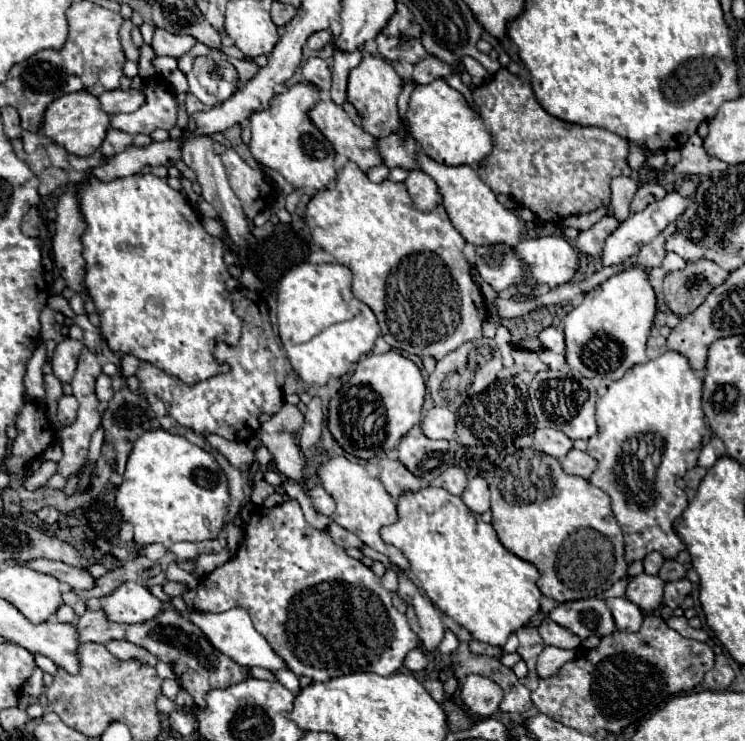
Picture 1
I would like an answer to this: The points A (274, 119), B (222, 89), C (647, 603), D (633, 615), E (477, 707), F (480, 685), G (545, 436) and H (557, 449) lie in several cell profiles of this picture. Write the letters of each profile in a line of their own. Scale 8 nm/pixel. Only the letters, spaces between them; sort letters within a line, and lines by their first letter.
A
B
C
D
E F
G H

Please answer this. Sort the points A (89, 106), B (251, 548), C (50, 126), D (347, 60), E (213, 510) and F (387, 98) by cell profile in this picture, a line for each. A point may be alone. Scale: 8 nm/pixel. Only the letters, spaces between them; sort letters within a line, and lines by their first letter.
A C
B
D
E
F

